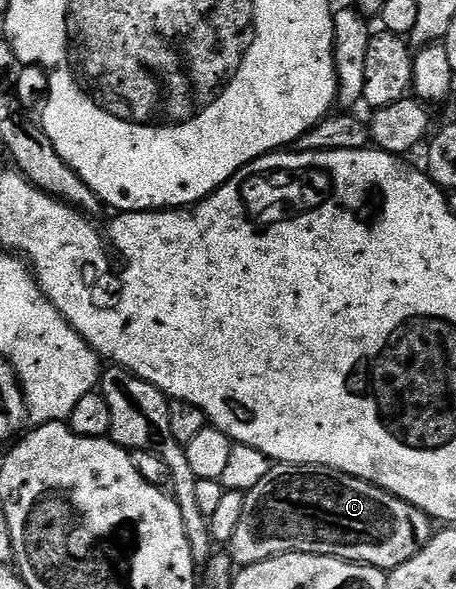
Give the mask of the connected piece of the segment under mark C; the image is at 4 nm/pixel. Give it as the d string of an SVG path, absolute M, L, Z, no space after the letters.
M271 465L268 476L264 476L256 488L245 491L245 496L240 525L236 532L232 532L232 540L228 544L230 561L238 568L275 558L277 554L295 553L327 554L345 562L360 562L389 572L412 560L412 556L428 544L432 533L432 519L425 510L400 500L379 486L339 470L331 470L328 466Z

